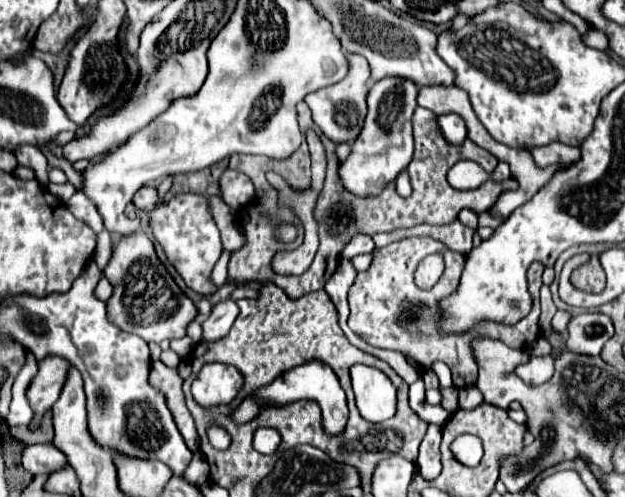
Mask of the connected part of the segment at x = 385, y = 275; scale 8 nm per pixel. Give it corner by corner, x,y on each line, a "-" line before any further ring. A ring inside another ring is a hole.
407,238
393,242
385,248
373,250
373,262
367,272
359,272
351,292
349,292
349,328
361,336
365,342
389,350
397,350
403,354
409,354
415,358
423,368
429,368
435,360
443,360
451,368
453,386
469,386
477,380
477,362
471,354
471,338
483,336
483,338
499,338
507,346
513,348
527,348
533,344
539,336
539,288
542,287
542,274
545,266
541,262
533,262
533,266
527,272
529,278
529,292
533,296
533,308
527,318
523,318
515,326
495,324
487,322
485,326
477,326
477,330
471,330
469,334
454,334
441,336
435,330
439,330
439,314
437,306
442,298
451,295
458,286
462,271
465,266
466,256
459,252
451,252
439,242
431,238
-
431,252
443,252
445,256
445,270
437,283
429,290
421,290
414,282
415,268

